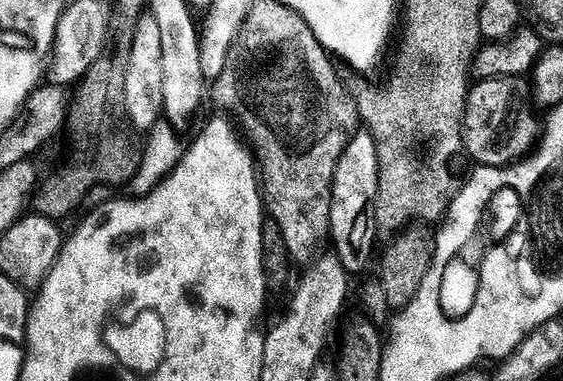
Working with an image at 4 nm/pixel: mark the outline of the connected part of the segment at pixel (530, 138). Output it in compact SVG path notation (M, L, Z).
M510 76L493 77L478 81L467 93L463 115L463 151L475 159L476 165L501 168L516 165L540 143L541 120L535 117L536 109L529 103L528 93L527 96L523 93L519 83L518 79Z

